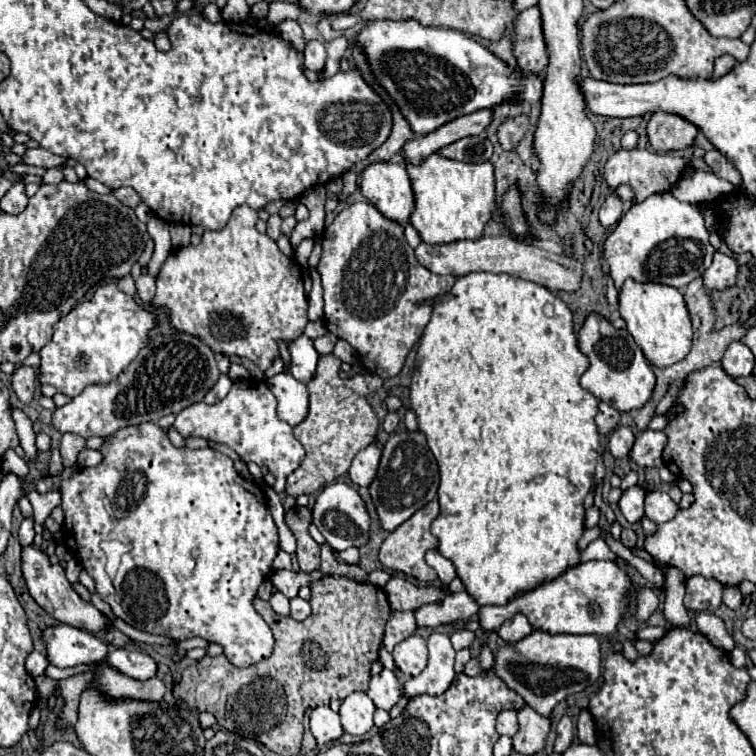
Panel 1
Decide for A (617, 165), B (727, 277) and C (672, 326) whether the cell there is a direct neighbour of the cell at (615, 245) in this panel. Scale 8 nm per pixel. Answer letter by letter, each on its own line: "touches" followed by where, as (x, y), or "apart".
A: touches (651, 195)
B: touches (709, 265)
C: touches (647, 281)

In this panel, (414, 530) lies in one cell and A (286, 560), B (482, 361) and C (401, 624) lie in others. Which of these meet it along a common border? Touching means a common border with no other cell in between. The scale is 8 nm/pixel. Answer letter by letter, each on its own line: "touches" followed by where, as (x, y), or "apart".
A: apart
B: touches (432, 522)
C: apart

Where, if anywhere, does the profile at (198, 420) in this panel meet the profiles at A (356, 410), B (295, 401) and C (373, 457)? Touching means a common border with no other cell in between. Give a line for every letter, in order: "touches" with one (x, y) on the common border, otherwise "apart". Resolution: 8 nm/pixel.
A: touches (301, 461)
B: touches (276, 405)
C: apart

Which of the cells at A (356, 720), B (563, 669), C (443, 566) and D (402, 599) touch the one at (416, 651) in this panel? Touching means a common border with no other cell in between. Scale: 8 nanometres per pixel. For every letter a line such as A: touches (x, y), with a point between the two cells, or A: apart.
A: apart
B: apart
C: apart
D: apart

